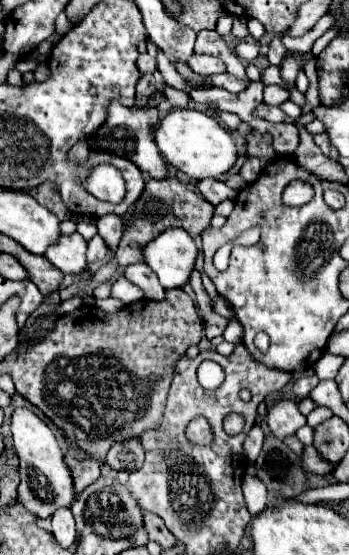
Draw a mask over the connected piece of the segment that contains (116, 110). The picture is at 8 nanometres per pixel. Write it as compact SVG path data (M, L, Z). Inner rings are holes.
M110 100L106 122L92 136L86 136L84 140L78 140L70 148L68 160L72 160L76 166L84 166L84 162L88 160L88 156L92 152L108 152L108 154L116 154L116 156L132 160L142 172L148 172L152 178L160 180L160 178L166 176L166 164L164 164L164 158L160 156L160 152L156 148L154 134L150 130L152 124L158 124L158 112L156 112L156 108L134 110L134 108L122 106L116 100Z

